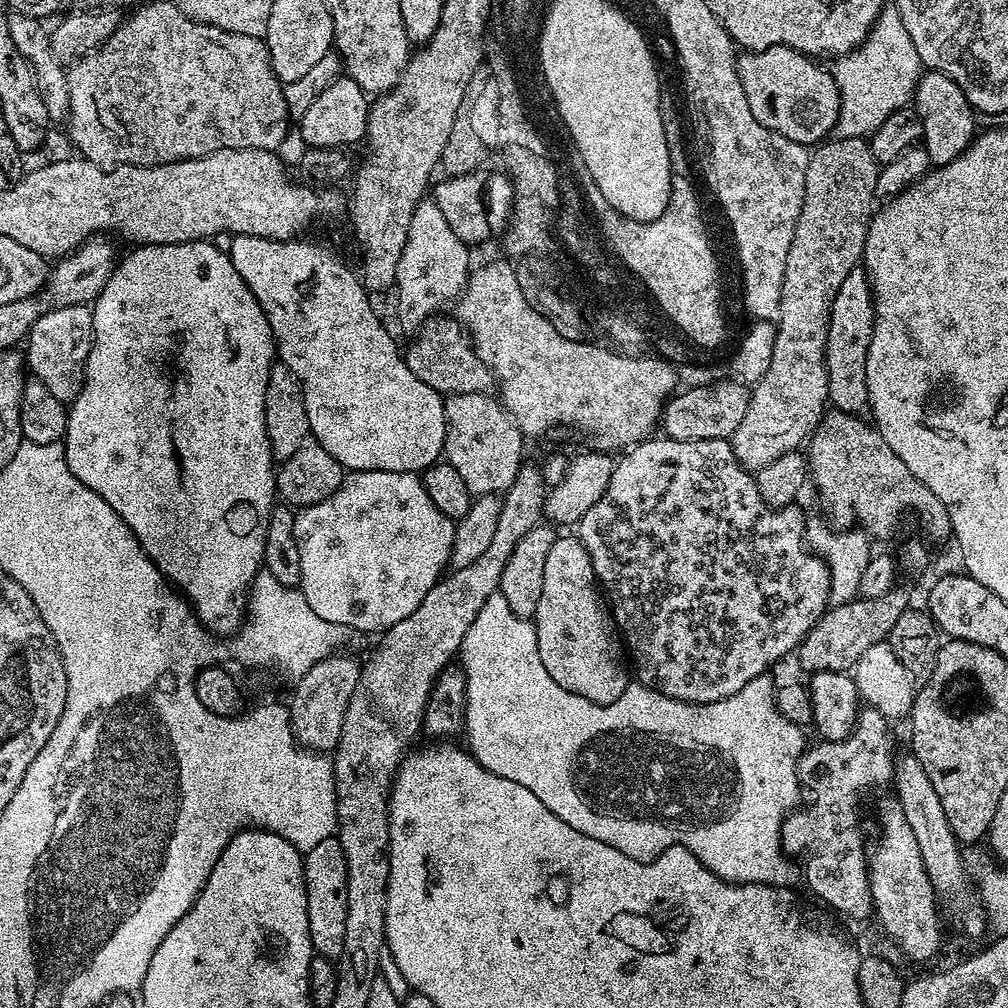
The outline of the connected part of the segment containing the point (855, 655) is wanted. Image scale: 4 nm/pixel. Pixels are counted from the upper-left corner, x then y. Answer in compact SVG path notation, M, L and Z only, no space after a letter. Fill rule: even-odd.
M897 586L890 589L886 594L878 598L855 598L846 601L845 604L833 603L818 618L811 630L802 638L800 647L796 649L795 659L800 659L800 664L808 674L814 672L847 672L855 669L858 658L870 650L870 646L885 643L894 630L894 622L903 612L908 611L910 601L902 590Z

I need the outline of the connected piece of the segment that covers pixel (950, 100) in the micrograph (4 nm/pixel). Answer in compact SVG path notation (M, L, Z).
M928 70L921 75L914 95L914 107L922 118L922 146L930 154L933 165L954 162L954 158L962 155L978 135L978 116L972 103L966 98L966 94L962 94L962 86L958 86L958 82L954 82L954 78L946 74Z

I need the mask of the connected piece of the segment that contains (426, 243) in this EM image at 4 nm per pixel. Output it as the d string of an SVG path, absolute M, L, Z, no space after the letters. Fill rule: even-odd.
M425 198L421 200L410 218L410 230L406 234L406 246L402 250L402 258L398 262L398 274L394 285L396 292L396 312L400 315L400 324L409 330L415 330L427 320L433 319L437 314L445 311L444 307L451 305L464 291L468 285L468 274L470 263L468 264L469 245L460 241L458 234L450 230L450 225L446 223L446 217L442 215L442 210L438 210L435 199Z

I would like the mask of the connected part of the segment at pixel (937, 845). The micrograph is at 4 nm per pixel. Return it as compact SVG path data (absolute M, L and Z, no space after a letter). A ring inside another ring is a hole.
M905 754L901 760L899 757L894 764L891 783L896 784L894 799L902 806L902 814L906 814L906 822L918 841L918 851L926 865L926 874L930 874L930 886L934 886L941 901L948 900L952 920L962 935L982 935L986 929L983 907L974 899L973 893L972 896L968 893L964 864L960 858L961 847L946 818L946 810L942 810L942 798L938 798L926 770L922 770L922 762L918 762L918 758L911 754Z

